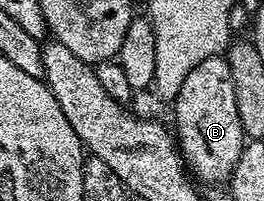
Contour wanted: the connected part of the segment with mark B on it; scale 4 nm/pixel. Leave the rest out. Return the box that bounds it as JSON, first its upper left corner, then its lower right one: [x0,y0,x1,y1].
[172,55,244,184]

